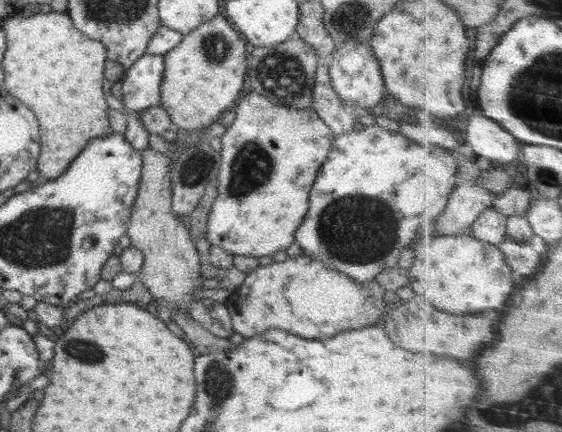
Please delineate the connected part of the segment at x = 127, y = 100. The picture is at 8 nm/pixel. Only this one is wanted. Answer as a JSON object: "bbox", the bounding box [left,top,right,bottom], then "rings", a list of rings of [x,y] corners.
{"bbox":[121,55,165,112],"rings":[[[163,55],[140,56],[121,79],[121,102],[128,112],[144,111],[160,104],[161,83],[165,68]]]}

